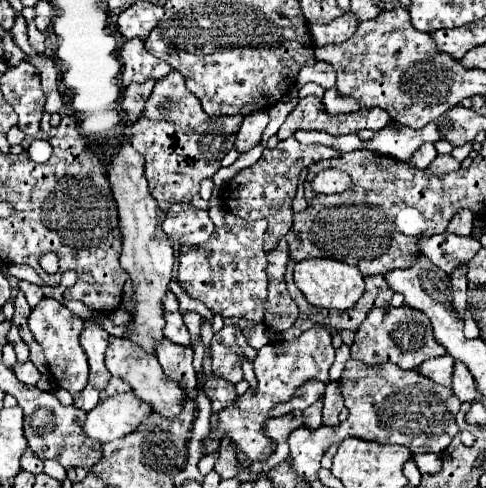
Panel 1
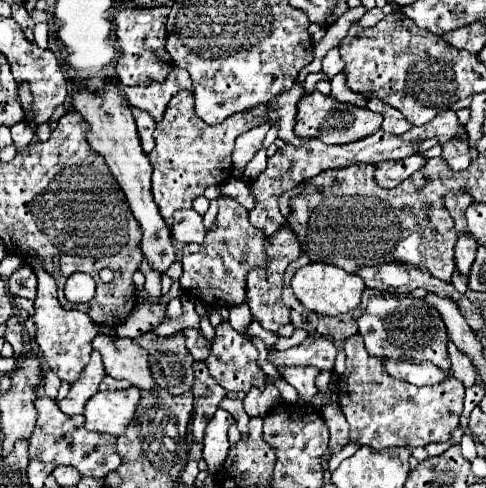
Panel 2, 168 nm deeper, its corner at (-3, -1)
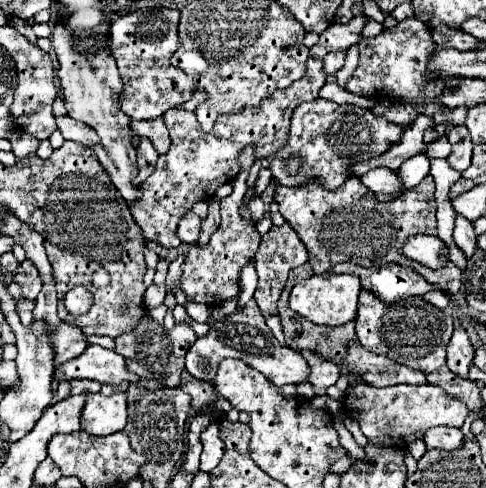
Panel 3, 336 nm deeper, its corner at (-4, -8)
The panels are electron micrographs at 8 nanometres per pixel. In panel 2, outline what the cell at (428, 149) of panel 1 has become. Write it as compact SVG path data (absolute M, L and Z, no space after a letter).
M415 153L411 157L405 157L401 161L381 161L375 169L375 181L383 189L393 189L407 177L411 177L417 169L421 169L427 161L421 153Z

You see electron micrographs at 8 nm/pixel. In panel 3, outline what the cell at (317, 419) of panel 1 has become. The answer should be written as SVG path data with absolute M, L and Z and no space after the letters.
M309 350L301 351L301 354L305 360L308 360L310 382L316 388L316 395L326 394L327 389L335 385L341 375L340 367L331 361L320 358Z

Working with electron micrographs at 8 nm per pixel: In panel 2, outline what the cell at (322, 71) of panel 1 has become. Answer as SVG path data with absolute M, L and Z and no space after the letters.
M333 47L333 49L323 57L323 73L331 79L331 77L333 77L333 75L337 75L343 67L345 67L345 63L341 61L339 49L337 49L337 47Z

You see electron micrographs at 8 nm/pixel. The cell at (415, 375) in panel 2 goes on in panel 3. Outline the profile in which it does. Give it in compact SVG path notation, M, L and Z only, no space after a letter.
M358 342L350 344L350 352L344 360L344 366L350 374L360 376L362 380L376 388L386 388L394 384L426 384L424 372L396 364L386 356L372 354Z

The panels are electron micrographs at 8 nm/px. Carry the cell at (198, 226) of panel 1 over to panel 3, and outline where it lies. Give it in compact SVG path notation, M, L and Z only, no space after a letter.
M190 210L178 224L178 230L176 230L178 238L184 242L184 244L196 244L198 242L198 236L200 236L200 218Z

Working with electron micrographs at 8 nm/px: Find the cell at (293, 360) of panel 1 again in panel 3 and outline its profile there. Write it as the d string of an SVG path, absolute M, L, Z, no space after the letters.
M212 422L204 432L202 432L202 456L200 456L200 470L210 472L214 470L224 454L224 440L220 438L220 426L218 422Z

